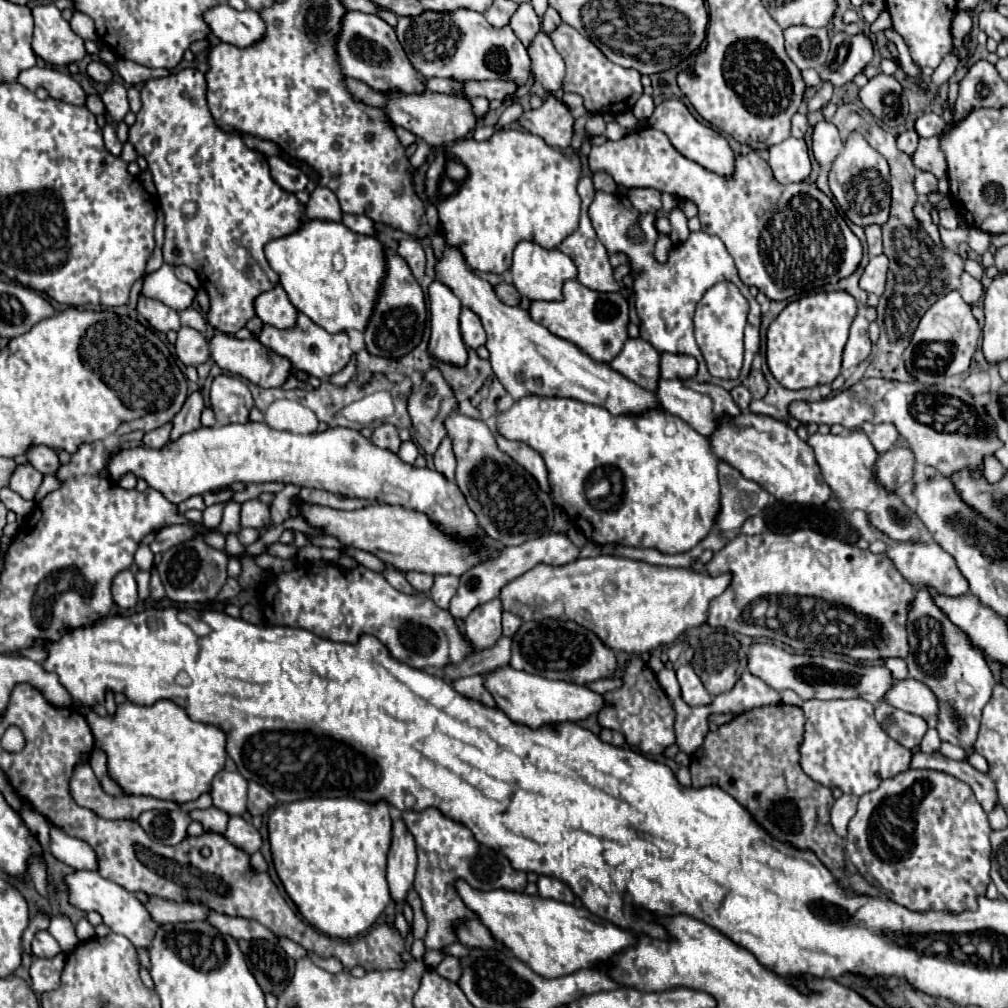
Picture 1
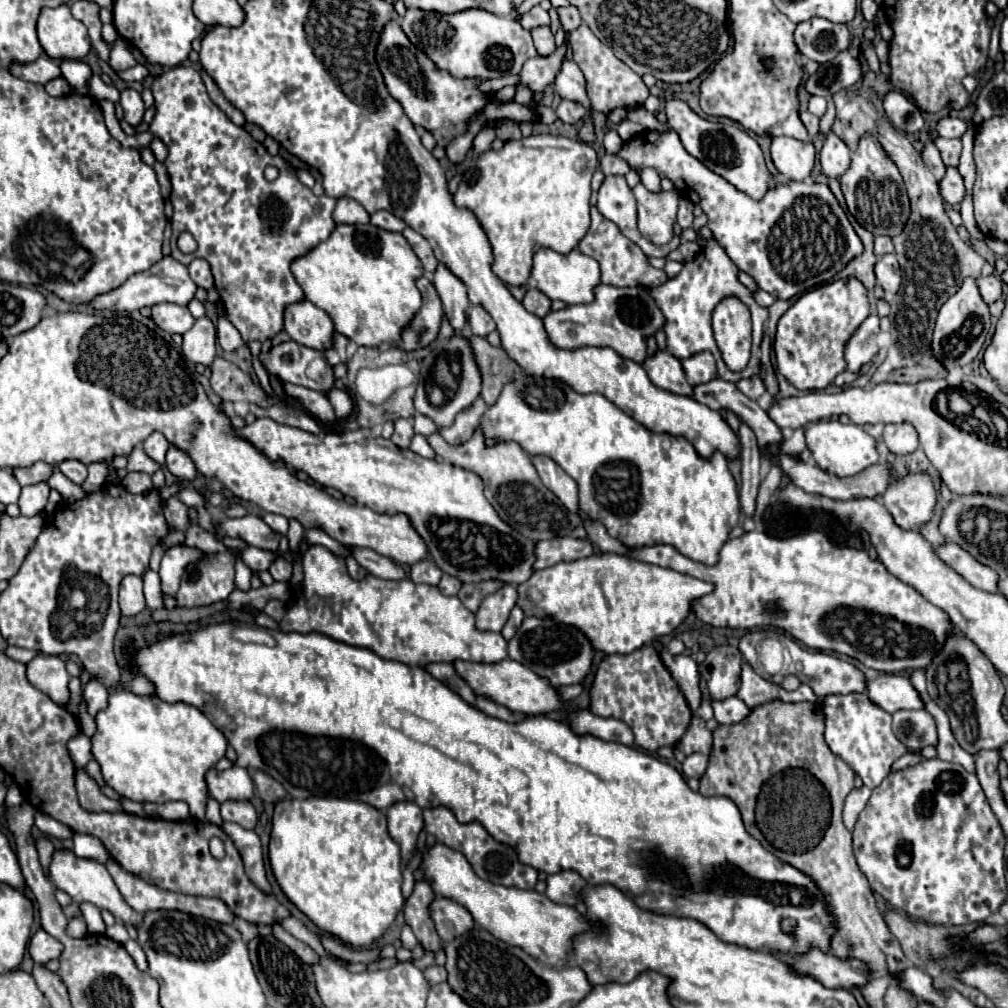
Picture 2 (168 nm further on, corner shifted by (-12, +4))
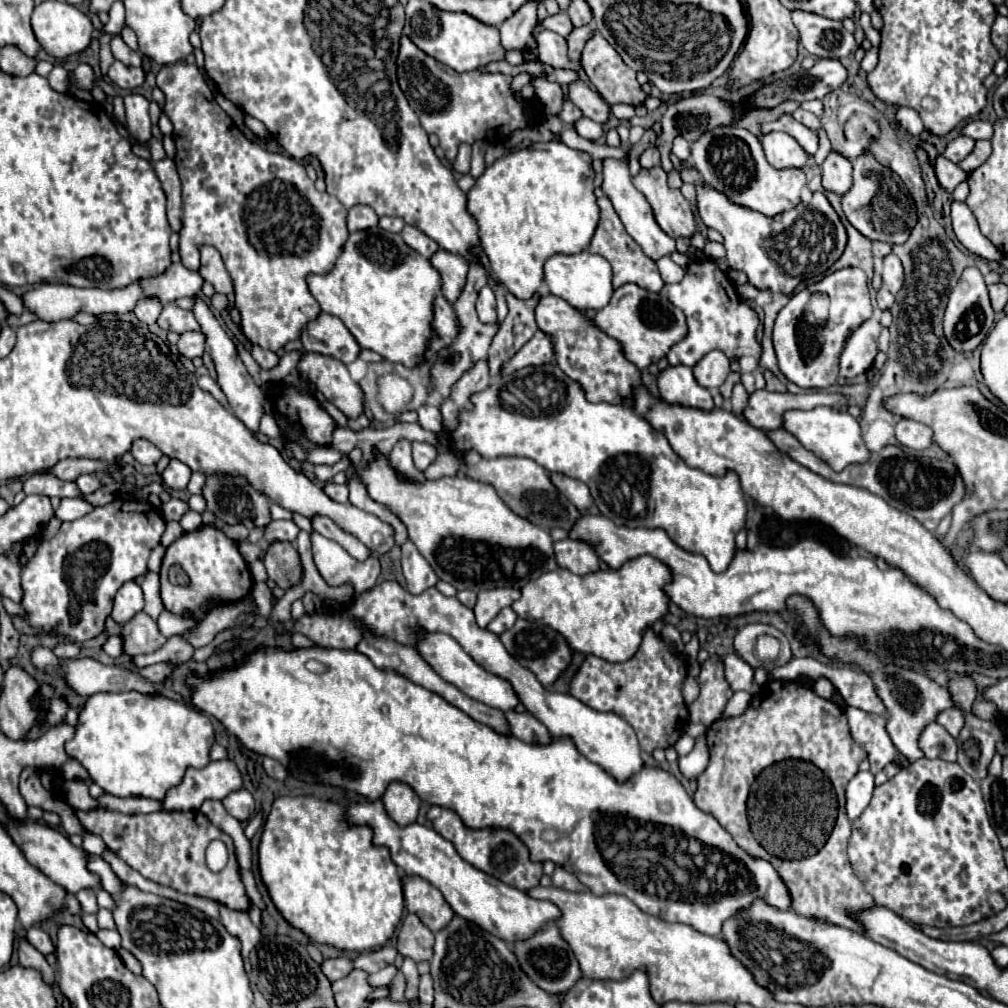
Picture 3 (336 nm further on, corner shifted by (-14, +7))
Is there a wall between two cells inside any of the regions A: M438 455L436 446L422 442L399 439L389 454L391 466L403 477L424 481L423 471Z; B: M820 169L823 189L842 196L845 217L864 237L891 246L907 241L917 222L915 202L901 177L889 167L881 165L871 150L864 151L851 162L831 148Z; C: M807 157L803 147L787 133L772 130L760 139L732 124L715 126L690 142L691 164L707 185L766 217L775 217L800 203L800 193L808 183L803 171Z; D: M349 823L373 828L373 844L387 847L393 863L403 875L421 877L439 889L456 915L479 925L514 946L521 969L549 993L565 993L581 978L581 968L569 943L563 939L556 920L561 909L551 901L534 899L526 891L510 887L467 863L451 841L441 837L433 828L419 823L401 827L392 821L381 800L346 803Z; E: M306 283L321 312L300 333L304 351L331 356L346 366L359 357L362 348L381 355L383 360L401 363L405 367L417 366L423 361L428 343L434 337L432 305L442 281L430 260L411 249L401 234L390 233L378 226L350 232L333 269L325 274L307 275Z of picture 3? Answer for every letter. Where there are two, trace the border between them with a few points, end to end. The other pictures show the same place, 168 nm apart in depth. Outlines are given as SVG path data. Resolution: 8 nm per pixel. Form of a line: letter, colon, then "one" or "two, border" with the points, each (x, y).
A: two, border (412, 442), (412, 461), (422, 472)
B: two, border (852, 162), (851, 183), (843, 195)
C: two, border (761, 139), (760, 142), (765, 158), (772, 166), (775, 168), (793, 167), (802, 169)
D: two, border (555, 922), (549, 921), (532, 936), (525, 940), (518, 940), (513, 945)
E: two, border (321, 312), (328, 312), (336, 316), (361, 348)

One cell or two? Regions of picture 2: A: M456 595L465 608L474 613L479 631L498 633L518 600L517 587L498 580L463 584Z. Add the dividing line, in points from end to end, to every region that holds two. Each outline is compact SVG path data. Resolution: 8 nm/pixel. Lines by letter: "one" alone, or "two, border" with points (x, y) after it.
A: two, border (504, 585), (489, 593), (480, 602), (476, 613)

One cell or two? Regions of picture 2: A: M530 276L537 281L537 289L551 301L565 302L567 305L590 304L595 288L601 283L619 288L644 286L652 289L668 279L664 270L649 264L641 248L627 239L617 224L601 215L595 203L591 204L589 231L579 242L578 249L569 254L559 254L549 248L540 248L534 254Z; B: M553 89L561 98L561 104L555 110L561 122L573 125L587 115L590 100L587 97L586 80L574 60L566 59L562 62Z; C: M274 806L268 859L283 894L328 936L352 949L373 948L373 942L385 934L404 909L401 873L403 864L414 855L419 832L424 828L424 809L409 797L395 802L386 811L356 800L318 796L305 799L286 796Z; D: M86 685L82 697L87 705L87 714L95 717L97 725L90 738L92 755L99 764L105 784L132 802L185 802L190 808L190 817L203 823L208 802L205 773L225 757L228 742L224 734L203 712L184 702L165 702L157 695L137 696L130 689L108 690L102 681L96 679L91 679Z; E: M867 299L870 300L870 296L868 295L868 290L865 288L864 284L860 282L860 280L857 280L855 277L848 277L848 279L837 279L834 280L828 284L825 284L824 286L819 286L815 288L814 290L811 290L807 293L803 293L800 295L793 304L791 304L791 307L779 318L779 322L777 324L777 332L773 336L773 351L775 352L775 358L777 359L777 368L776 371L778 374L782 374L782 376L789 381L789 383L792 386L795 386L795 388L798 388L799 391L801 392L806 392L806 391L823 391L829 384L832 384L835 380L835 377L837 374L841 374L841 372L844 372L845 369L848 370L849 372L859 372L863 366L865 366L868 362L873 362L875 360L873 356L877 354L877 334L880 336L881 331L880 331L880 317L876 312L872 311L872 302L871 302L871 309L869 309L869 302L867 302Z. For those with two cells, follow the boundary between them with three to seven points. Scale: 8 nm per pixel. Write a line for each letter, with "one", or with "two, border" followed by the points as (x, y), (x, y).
A: two, border (577, 249), (590, 255), (597, 262), (602, 282)
B: two, border (561, 99), (577, 101), (587, 109)
C: two, border (384, 811), (388, 834), (398, 846), (399, 855), (403, 863)
D: two, border (110, 690), (106, 706), (93, 716)
E: two, border (871, 310), (869, 315), (844, 343), (843, 357), (846, 368)

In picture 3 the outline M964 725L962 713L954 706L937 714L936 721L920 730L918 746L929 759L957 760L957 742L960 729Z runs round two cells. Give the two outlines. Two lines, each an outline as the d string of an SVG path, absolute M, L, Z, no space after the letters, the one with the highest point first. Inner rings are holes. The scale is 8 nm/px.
M951 706L937 714L936 723L942 725L951 737L956 738L964 725L964 718L957 708Z
M933 721L920 730L918 746L929 759L957 760L956 738L951 737L942 725Z

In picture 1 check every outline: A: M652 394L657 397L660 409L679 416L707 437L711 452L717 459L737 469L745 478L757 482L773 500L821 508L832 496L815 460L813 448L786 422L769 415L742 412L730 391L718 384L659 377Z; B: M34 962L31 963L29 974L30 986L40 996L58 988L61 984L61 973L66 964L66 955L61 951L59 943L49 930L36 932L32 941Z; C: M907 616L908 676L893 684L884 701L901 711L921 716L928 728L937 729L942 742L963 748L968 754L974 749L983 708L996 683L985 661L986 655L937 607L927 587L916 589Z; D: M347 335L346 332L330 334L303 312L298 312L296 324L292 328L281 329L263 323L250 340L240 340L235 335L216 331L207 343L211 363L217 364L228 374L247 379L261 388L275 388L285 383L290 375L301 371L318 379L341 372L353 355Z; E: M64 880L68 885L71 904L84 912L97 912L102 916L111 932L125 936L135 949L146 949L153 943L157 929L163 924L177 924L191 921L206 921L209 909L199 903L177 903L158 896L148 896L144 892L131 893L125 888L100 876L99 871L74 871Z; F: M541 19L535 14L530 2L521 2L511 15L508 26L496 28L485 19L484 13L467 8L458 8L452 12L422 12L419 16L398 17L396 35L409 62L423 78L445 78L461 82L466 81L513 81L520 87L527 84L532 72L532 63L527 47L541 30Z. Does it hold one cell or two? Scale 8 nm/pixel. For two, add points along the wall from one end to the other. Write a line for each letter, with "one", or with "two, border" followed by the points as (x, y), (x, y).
A: two, border (741, 412), (721, 414), (714, 422), (714, 427), (708, 435), (708, 439)
B: two, border (61, 952), (47, 958), (34, 957)
C: two, border (908, 675), (910, 674), (915, 679), (923, 682), (936, 697), (936, 727)
D: two, border (254, 336), (258, 341), (289, 362), (291, 374)
E: two, border (135, 893), (135, 897), (160, 924)
F: two, border (508, 24), (514, 35), (526, 47)

